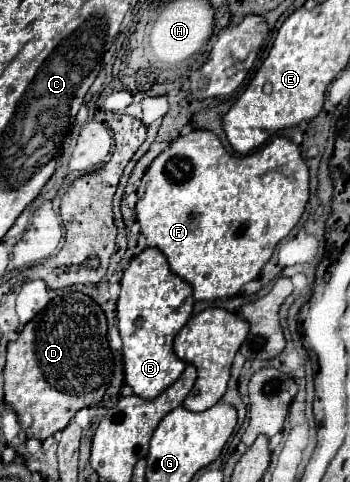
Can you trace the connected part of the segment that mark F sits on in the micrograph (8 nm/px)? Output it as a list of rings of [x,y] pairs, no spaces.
[[[192,130],[190,134],[180,136],[178,140],[174,140],[172,146],[168,150],[164,150],[150,164],[150,168],[144,174],[144,182],[146,182],[144,184],[144,192],[142,192],[142,196],[138,198],[138,204],[136,204],[136,220],[140,222],[140,232],[146,236],[148,246],[156,246],[158,250],[166,252],[166,258],[168,258],[170,268],[182,280],[190,282],[190,286],[194,288],[194,298],[196,300],[230,298],[230,296],[236,296],[244,288],[244,284],[252,282],[260,274],[260,270],[264,268],[264,264],[270,260],[270,256],[272,256],[274,248],[278,246],[278,242],[284,240],[290,234],[290,230],[298,224],[298,220],[302,218],[304,208],[308,204],[308,198],[310,198],[310,172],[308,172],[308,166],[306,166],[306,162],[302,158],[300,146],[294,144],[286,136],[276,136],[268,144],[264,144],[262,148],[258,148],[258,150],[254,150],[250,154],[230,154],[222,146],[220,138],[214,132],[210,132],[210,130]]]

